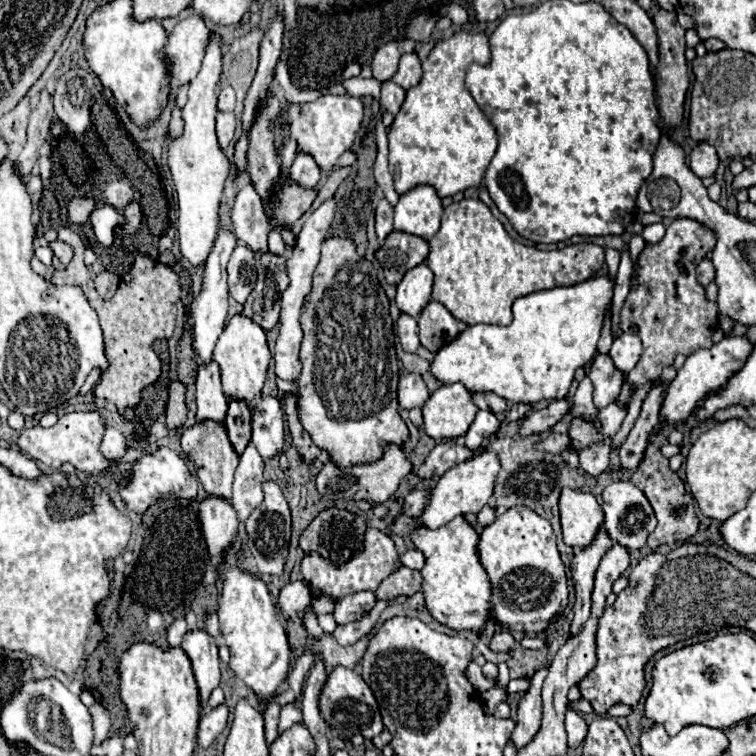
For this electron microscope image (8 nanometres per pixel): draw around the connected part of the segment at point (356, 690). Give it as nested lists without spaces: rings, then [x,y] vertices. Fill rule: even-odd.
[[[335,667],[329,675],[327,681],[321,689],[319,695],[319,711],[325,723],[329,723],[331,729],[339,733],[343,739],[351,739],[355,733],[361,733],[365,739],[371,739],[379,735],[385,727],[381,723],[381,713],[377,707],[377,701],[369,689],[369,685],[363,681],[363,677],[355,669],[347,667]]]

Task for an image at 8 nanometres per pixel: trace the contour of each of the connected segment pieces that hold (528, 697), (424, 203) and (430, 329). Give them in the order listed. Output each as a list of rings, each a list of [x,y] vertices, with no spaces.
[[[539,669],[531,677],[529,689],[521,695],[517,707],[517,727],[511,735],[515,747],[525,747],[541,727],[541,683],[547,675],[547,669]]]
[[[419,185],[401,195],[395,205],[395,229],[429,241],[439,231],[443,205],[439,195],[429,185]]]
[[[431,301],[419,317],[419,339],[425,349],[435,353],[445,343],[453,341],[467,325],[457,321],[441,303]]]

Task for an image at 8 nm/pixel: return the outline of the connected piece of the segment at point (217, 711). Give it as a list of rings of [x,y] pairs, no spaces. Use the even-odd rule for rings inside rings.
[[[219,705],[209,715],[201,717],[199,731],[197,731],[199,749],[207,749],[217,739],[217,735],[227,727],[227,713],[229,713],[227,707]]]

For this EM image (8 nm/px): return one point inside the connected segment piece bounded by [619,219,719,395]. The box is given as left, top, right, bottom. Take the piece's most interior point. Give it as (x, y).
(668, 310)

